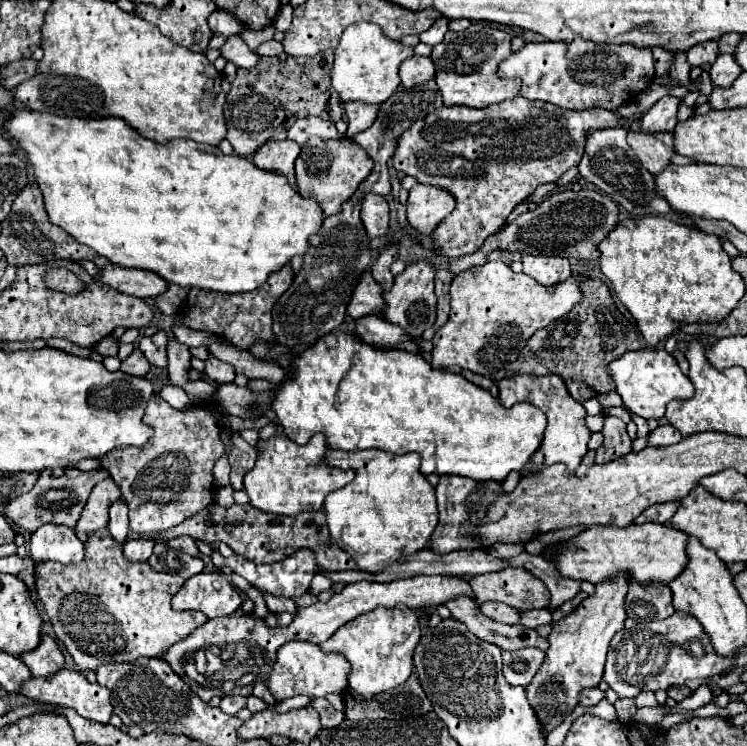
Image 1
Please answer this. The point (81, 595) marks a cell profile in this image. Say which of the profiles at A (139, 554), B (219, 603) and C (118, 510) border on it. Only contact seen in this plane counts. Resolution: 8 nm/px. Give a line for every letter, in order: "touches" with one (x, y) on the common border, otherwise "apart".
A: touches (130, 559)
B: touches (185, 610)
C: touches (113, 536)

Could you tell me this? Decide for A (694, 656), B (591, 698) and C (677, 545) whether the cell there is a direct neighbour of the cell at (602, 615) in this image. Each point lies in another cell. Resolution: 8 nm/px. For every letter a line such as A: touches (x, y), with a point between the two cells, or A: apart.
A: touches (608, 651)
B: touches (584, 689)
C: touches (615, 576)

